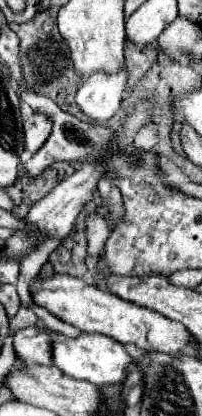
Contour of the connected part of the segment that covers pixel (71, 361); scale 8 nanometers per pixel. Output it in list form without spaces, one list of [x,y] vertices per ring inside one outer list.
[[[61,333],[53,335],[53,363],[69,377],[89,381],[93,385],[121,385],[127,377],[127,367],[137,361],[125,351],[125,347],[105,335],[85,335],[81,333],[77,339],[69,339]]]

